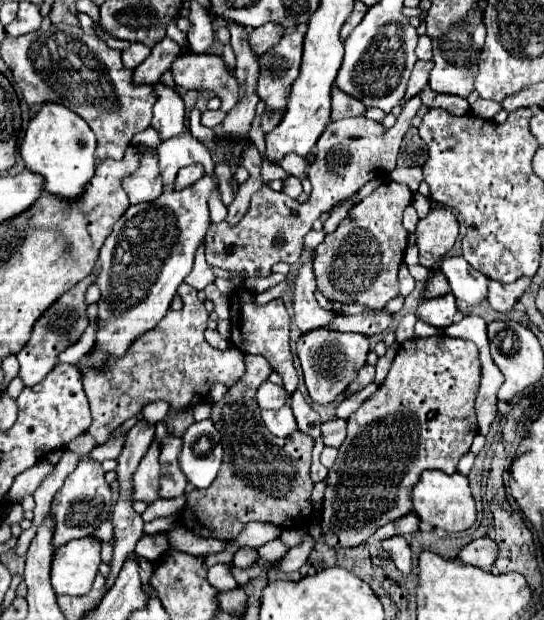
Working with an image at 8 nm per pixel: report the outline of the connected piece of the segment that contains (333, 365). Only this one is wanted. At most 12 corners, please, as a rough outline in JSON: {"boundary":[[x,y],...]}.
{"boundary":[[316,328],[296,352],[312,402],[332,404],[366,364],[368,336]]}

